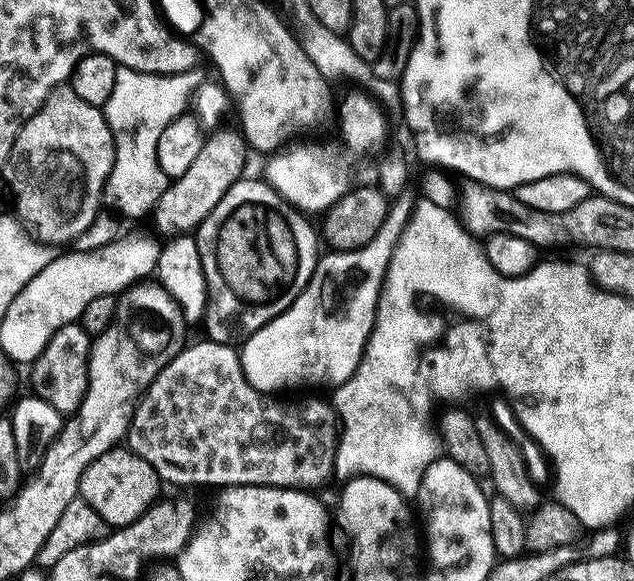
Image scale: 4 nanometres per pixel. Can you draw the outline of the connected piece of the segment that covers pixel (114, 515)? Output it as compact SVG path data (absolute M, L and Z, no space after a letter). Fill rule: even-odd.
M116 446L87 467L79 483L79 496L93 506L93 510L97 510L104 525L116 529L140 520L152 504L160 499L159 487L159 475L153 466L149 466L149 462L145 462L145 458L133 454L126 446Z

